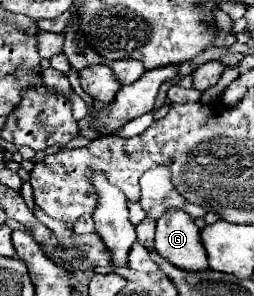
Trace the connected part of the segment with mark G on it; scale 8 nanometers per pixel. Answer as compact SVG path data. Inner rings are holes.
M172 210L156 222L154 248L166 262L180 270L202 272L210 268L200 230L186 212Z

